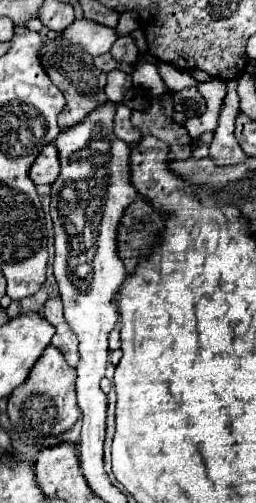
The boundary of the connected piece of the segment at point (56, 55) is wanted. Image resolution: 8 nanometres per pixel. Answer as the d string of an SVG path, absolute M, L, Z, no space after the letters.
M45 27L41 29L41 35L45 37L45 47L41 47L43 67L45 67L47 75L51 77L51 81L61 89L61 93L67 99L67 109L59 117L59 127L61 127L61 131L65 131L65 129L81 123L89 113L93 113L95 109L99 109L101 105L107 103L107 97L103 93L107 75L93 65L93 57L89 57L87 53L83 53L81 49L77 49L73 45L59 41L59 35L55 39L49 39Z

